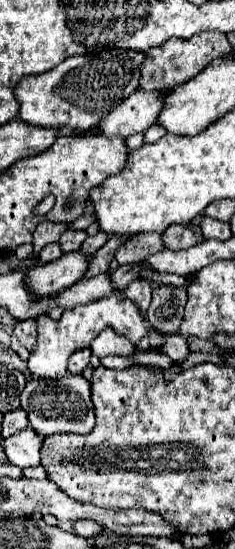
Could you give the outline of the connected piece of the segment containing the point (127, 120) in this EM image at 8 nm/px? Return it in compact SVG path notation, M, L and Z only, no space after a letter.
M137 89L121 105L117 105L103 121L99 121L99 127L95 127L95 131L103 133L105 137L123 139L135 133L143 133L157 121L159 109L163 109L165 95L165 91L159 93Z

